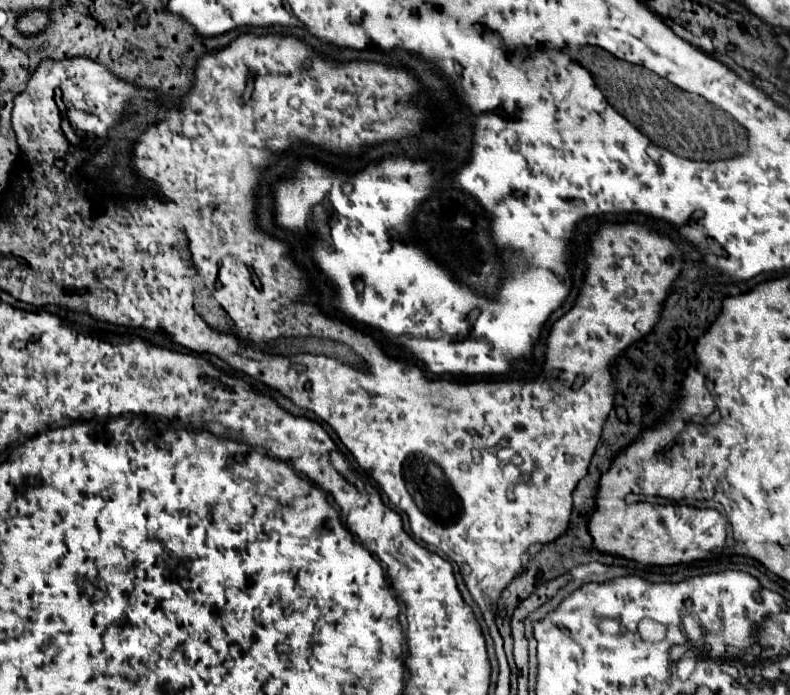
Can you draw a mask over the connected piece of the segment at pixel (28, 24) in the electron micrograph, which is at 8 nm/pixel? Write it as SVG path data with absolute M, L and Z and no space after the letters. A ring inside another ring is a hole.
M29 10L17 18L17 30L23 36L35 36L45 30L49 24L49 12L47 10Z

